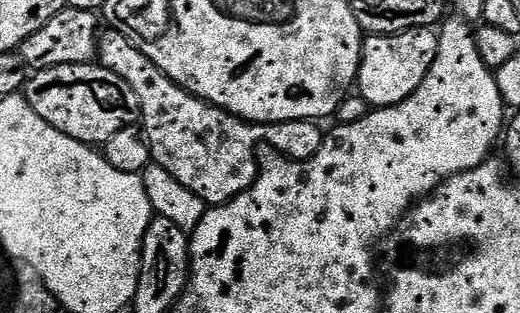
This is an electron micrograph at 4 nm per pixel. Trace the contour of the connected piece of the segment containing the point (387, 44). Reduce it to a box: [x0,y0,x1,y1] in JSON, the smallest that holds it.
[355,28,439,109]

